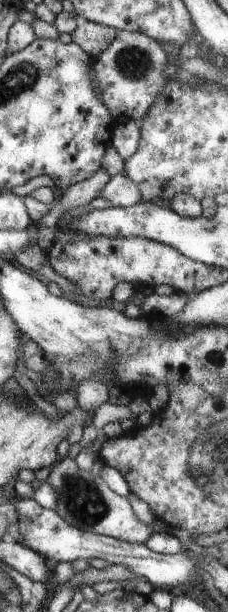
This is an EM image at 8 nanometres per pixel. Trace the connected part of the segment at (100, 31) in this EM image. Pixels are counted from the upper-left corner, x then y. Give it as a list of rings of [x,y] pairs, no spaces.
[[[80,16],[77,18],[77,24],[75,30],[71,33],[72,42],[78,44],[83,52],[93,59],[107,50],[119,34],[119,31],[115,28],[89,22]]]

